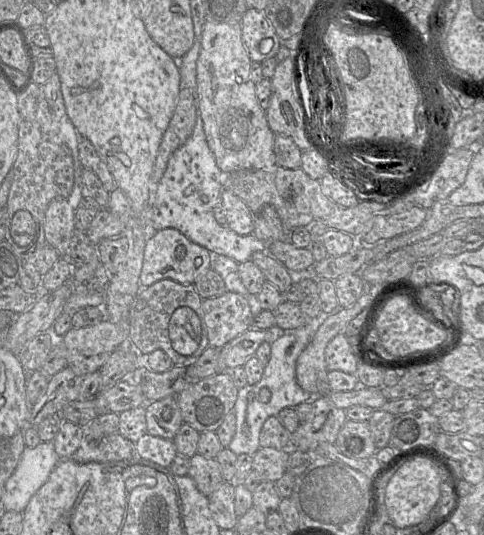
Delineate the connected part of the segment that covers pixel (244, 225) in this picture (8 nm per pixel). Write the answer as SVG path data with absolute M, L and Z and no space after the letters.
M223 190L221 204L226 216L227 226L239 235L250 235L254 230L254 213L247 204L231 190Z

